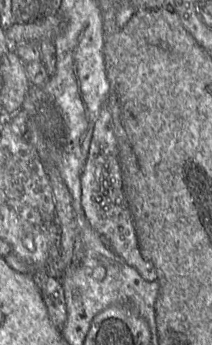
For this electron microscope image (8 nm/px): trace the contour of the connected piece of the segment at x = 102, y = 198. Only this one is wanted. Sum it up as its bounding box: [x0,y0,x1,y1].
[81,104,158,281]

